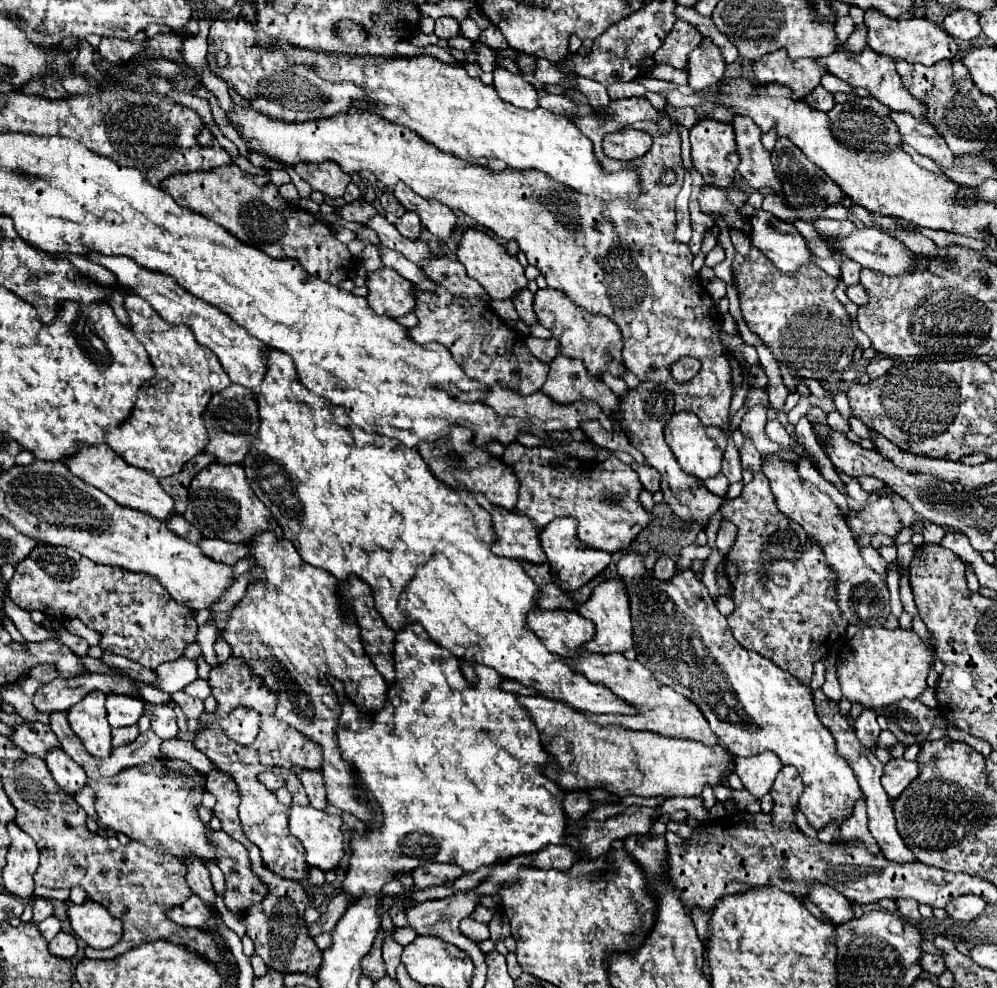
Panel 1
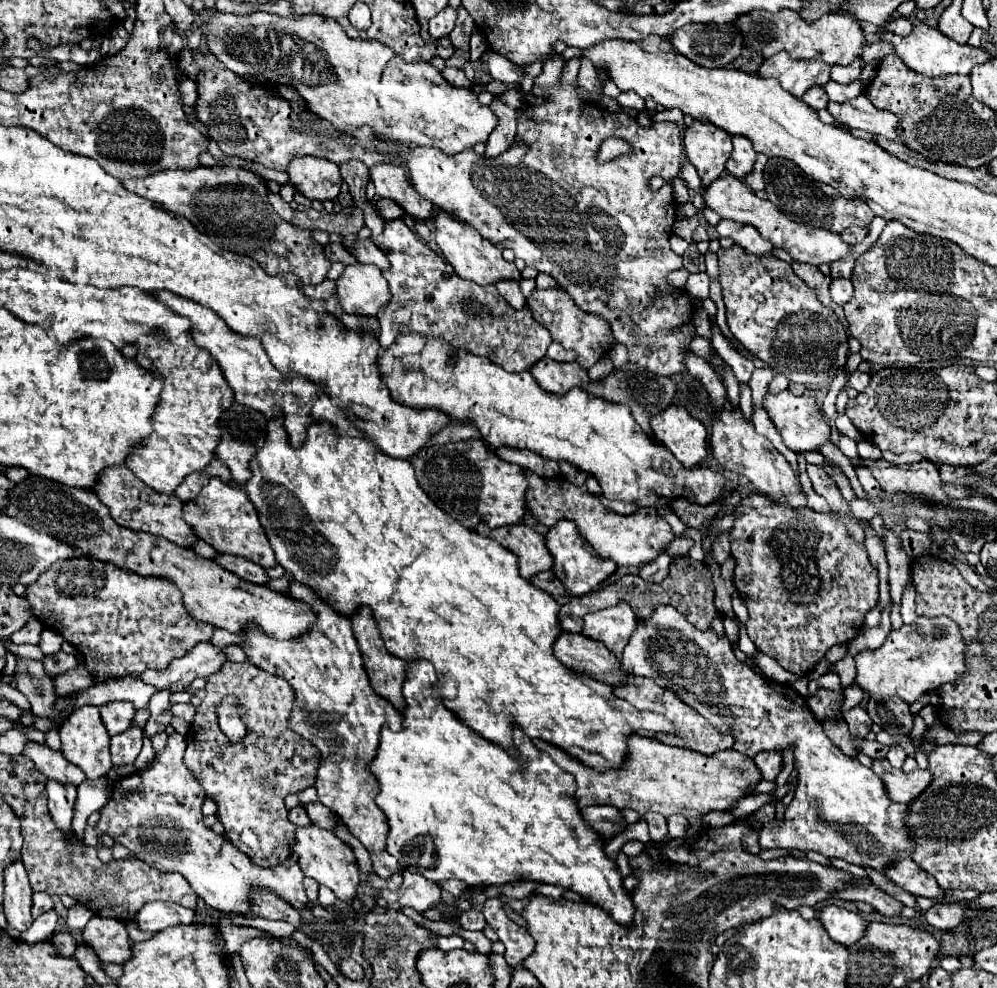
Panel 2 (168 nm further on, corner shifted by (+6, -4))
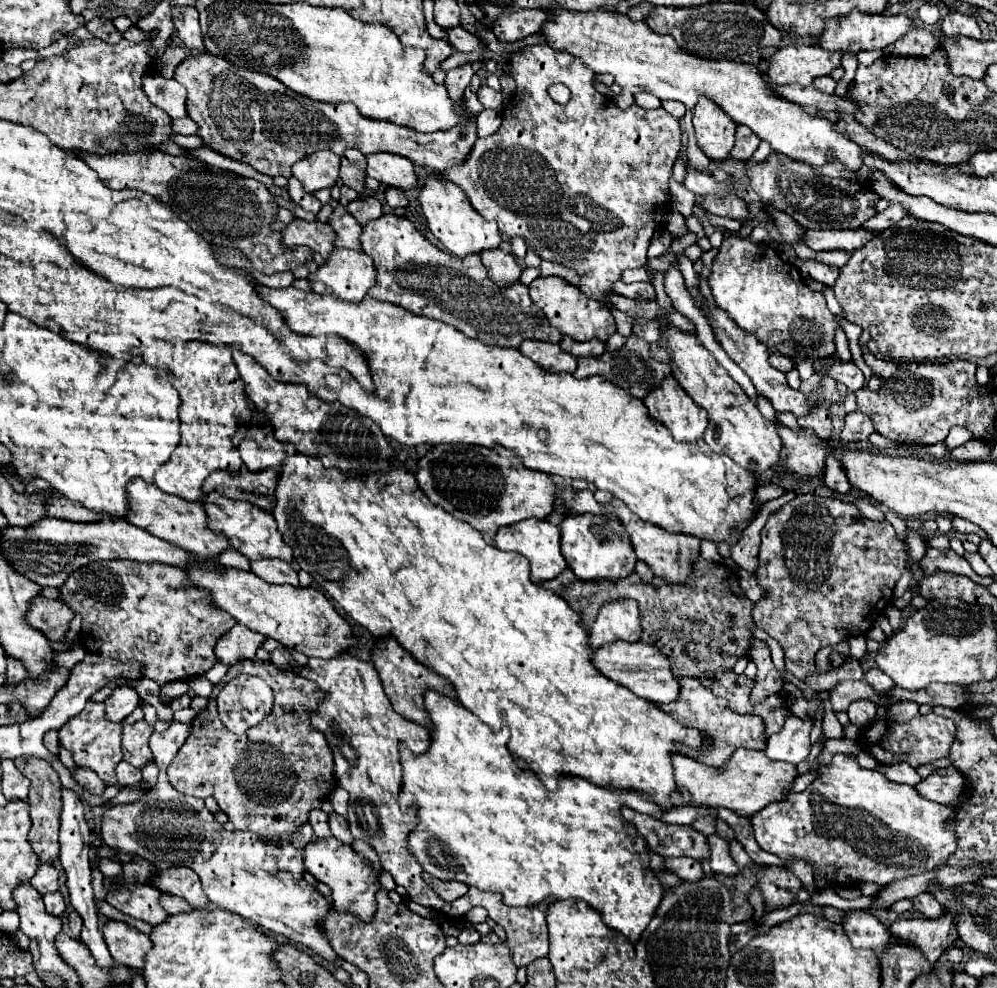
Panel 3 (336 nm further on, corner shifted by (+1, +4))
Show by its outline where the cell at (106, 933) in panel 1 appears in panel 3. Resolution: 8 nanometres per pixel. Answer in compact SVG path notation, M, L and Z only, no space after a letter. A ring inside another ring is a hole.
M108 921L102 933L114 961L132 969L144 967L144 957L148 949L152 949L152 941L148 935L140 933L136 927L124 921Z

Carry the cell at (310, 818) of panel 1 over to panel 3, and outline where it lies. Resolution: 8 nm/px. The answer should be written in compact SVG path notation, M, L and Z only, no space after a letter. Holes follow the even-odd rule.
M318 839L314 845L306 847L306 869L322 883L326 883L332 891L334 909L342 913L352 913L364 923L370 923L376 913L374 895L382 887L378 881L378 873L372 869L370 861L360 857L350 845L342 845L338 839Z

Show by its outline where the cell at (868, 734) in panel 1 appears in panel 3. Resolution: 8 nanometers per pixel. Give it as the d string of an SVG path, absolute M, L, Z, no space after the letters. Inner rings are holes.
M854 701L848 707L846 713L850 717L850 723L860 729L862 725L866 725L866 721L872 721L876 717L876 703L872 703L872 701Z

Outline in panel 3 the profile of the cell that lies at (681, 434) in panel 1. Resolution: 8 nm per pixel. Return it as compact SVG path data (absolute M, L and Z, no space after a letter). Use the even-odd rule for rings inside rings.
M666 375L662 379L660 387L650 391L642 401L644 401L650 417L656 417L658 421L662 421L670 429L670 433L674 435L676 441L696 441L702 437L702 433L706 429L706 411L688 397L688 393L678 385L678 381L672 375Z

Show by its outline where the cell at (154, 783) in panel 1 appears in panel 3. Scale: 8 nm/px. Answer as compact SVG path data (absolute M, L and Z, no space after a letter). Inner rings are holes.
M172 721L170 729L166 729L164 733L154 733L150 737L150 745L152 745L152 753L154 753L154 761L160 765L166 763L164 771L160 769L160 777L154 789L146 791L142 795L140 801L136 803L128 803L128 805L116 805L112 809L108 809L104 813L102 819L102 839L108 847L118 849L122 853L132 853L132 855L140 855L142 859L150 861L152 865L156 865L158 869L168 869L168 867L190 867L192 871L198 873L200 881L202 881L202 889L208 895L210 903L238 913L246 919L250 919L252 923L260 925L262 929L282 935L294 943L300 943L304 947L310 947L316 955L320 955L326 961L338 961L338 953L332 949L328 937L322 931L322 921L326 919L326 915L330 913L330 903L312 887L304 881L304 847L316 841L316 835L310 827L310 823L302 825L298 831L284 835L284 837L258 837L252 831L226 831L216 819L214 815L206 809L202 799L196 797L188 797L178 793L168 777L166 777L166 769L170 765L170 761L174 759L174 755L178 753L178 749L184 745L186 737L190 733L190 725L186 723L178 723Z

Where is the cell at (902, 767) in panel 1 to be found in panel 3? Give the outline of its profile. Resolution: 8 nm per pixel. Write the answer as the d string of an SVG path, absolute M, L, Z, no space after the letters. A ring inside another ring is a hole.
M948 767L938 769L934 775L926 777L916 785L916 789L930 801L962 805L962 799L966 799L968 795L968 781L956 767Z

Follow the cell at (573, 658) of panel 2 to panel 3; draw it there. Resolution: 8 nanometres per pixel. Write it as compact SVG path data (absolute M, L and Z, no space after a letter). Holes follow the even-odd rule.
M616 641L616 645L604 645L604 649L594 649L592 661L606 677L620 683L622 687L628 687L638 697L644 697L654 703L672 703L680 697L680 685L672 669L672 661L652 645L640 641L638 643Z

